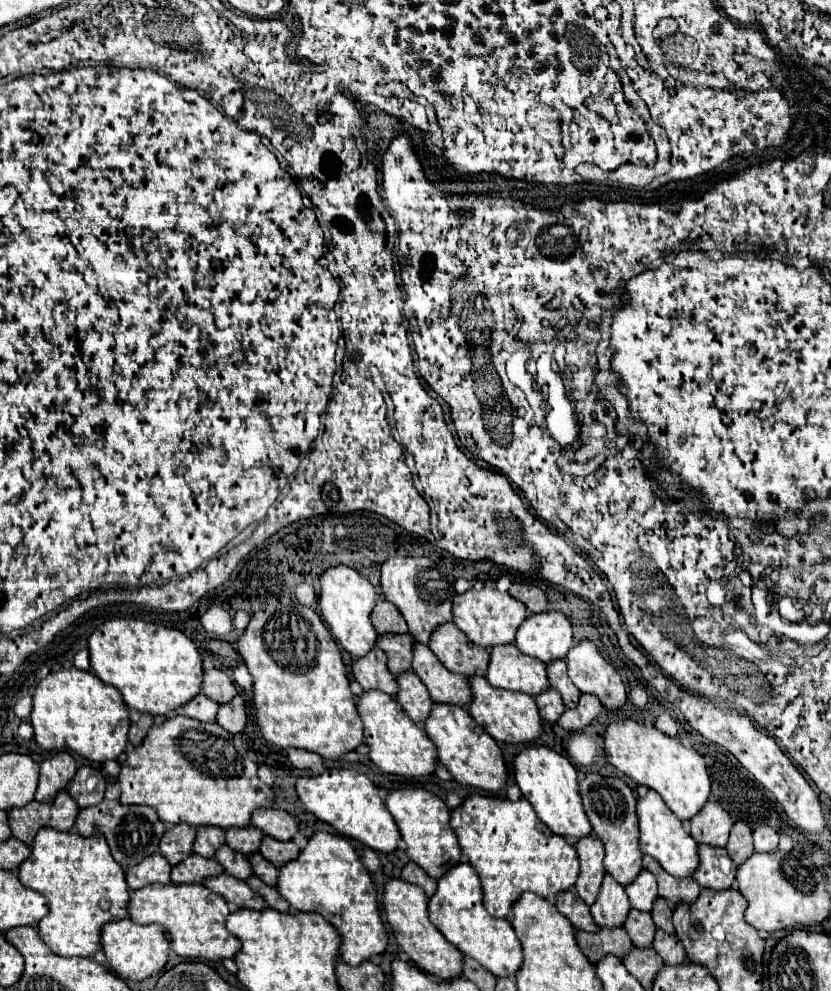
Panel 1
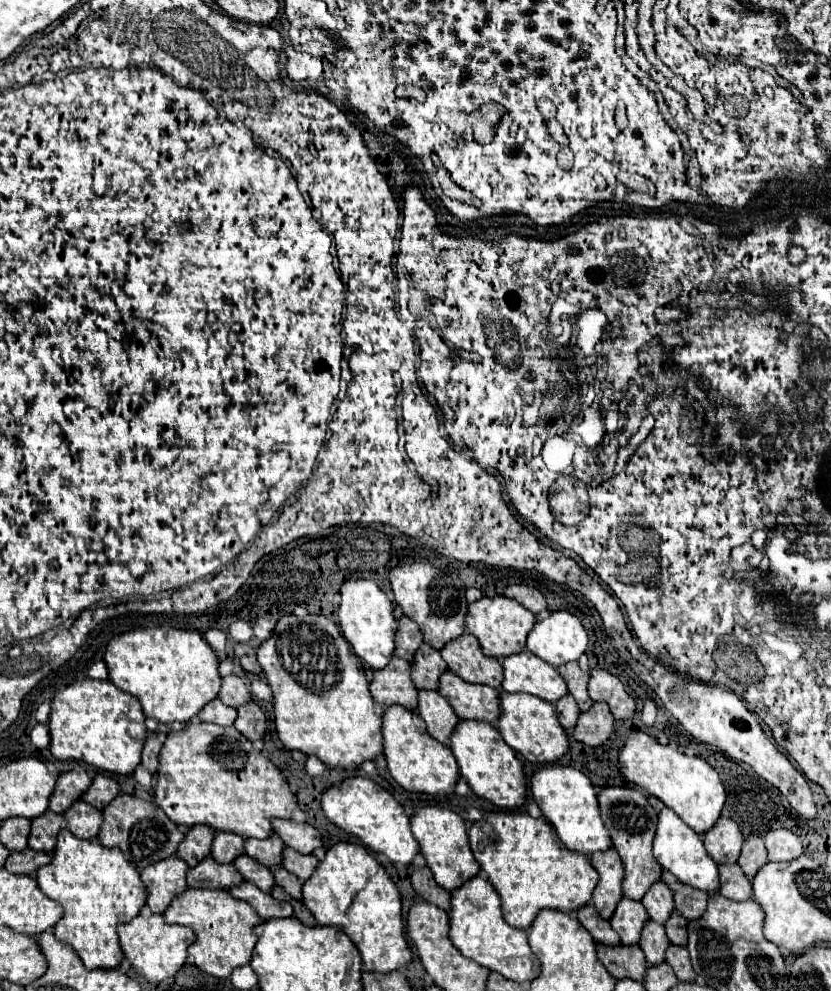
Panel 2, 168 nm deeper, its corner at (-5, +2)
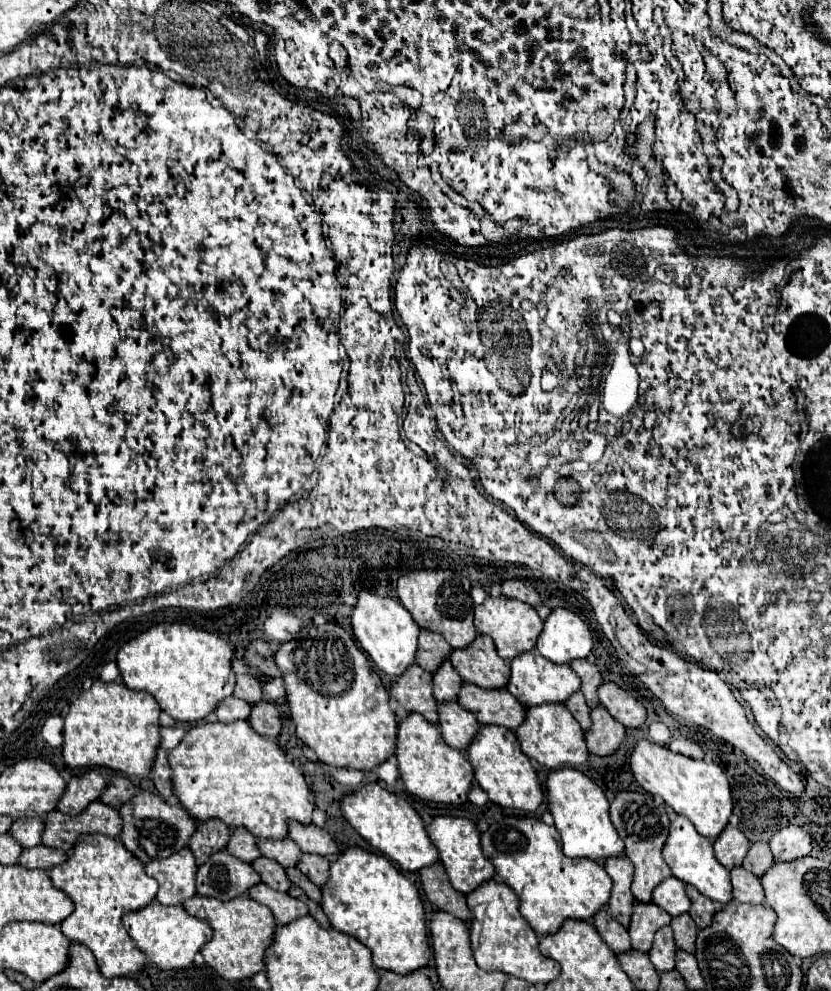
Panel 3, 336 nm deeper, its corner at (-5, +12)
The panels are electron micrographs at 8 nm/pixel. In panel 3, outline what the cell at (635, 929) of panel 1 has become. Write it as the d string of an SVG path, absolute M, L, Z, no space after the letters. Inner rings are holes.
M661 927L655 935L655 943L653 949L649 951L651 963L655 965L657 973L665 973L675 969L675 939L673 939L673 929L671 927Z

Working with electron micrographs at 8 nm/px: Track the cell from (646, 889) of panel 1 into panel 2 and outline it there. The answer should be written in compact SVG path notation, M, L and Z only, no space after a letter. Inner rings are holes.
M663 881L653 883L649 887L649 891L643 895L641 903L647 909L649 917L653 921L659 921L659 923L665 923L667 917L671 915L671 911L673 911L673 895Z

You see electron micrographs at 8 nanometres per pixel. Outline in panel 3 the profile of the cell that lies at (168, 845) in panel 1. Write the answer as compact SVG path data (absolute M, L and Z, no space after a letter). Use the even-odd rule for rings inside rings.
M209 819L205 823L199 823L189 843L189 849L193 851L197 865L203 865L213 853L225 849L229 843L229 835L231 829L219 819Z

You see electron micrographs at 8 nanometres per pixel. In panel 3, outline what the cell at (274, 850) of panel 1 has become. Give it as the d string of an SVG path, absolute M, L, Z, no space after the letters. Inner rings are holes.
M303 855L303 859L299 861L299 869L317 885L317 887L323 887L327 883L327 877L329 877L329 865L331 861L327 857L321 857L321 855Z

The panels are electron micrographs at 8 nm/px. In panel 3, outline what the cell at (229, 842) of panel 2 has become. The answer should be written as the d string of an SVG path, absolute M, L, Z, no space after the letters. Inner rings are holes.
M243 827L233 829L231 839L229 839L229 845L227 845L227 853L235 855L237 859L241 859L245 863L253 863L255 859L261 857L261 851L257 847L257 837L251 835Z

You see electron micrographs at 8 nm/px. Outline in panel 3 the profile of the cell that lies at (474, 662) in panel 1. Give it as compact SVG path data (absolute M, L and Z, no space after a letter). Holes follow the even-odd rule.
M481 635L467 649L455 649L451 653L451 663L463 675L467 683L473 683L483 689L501 689L509 683L509 663L503 661L491 637Z

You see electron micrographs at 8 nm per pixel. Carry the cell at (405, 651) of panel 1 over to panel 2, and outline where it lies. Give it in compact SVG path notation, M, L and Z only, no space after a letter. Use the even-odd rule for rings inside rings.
M423 643L419 651L413 655L411 663L411 679L417 689L437 689L439 673L443 673L447 665L441 661L441 655L431 645Z

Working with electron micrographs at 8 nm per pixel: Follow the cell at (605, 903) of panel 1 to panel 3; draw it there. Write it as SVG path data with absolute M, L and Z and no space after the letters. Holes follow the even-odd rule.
M635 903L633 919L631 919L631 927L629 927L633 949L649 953L655 931L669 925L671 919L673 917L669 913L665 913L661 907L657 907L655 903Z

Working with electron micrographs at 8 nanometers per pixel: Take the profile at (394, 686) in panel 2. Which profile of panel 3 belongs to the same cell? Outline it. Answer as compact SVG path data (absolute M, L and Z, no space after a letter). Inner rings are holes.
M419 665L411 667L411 671L405 671L403 677L395 679L395 685L389 693L411 713L421 713L433 725L439 723L437 699L433 695L433 677L427 675L427 671L423 671Z

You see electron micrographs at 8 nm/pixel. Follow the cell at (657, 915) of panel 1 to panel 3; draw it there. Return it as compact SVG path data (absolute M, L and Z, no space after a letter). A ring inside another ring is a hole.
M689 913L677 915L671 921L671 927L675 931L675 943L677 943L677 947L687 951L687 953L695 953L695 939L697 939L699 929L695 927L693 919L689 917Z

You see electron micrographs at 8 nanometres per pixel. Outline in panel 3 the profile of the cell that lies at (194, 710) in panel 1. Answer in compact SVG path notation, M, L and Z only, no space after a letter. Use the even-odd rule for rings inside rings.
M227 697L223 705L217 707L215 711L215 719L221 723L233 723L239 719L249 719L251 715L251 705L243 699L237 697Z

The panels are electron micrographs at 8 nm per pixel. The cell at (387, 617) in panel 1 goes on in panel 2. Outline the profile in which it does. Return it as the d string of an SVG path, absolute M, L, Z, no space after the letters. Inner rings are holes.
M401 615L397 617L397 631L395 631L395 655L403 657L405 661L413 659L413 653L423 643L423 635L415 621Z

